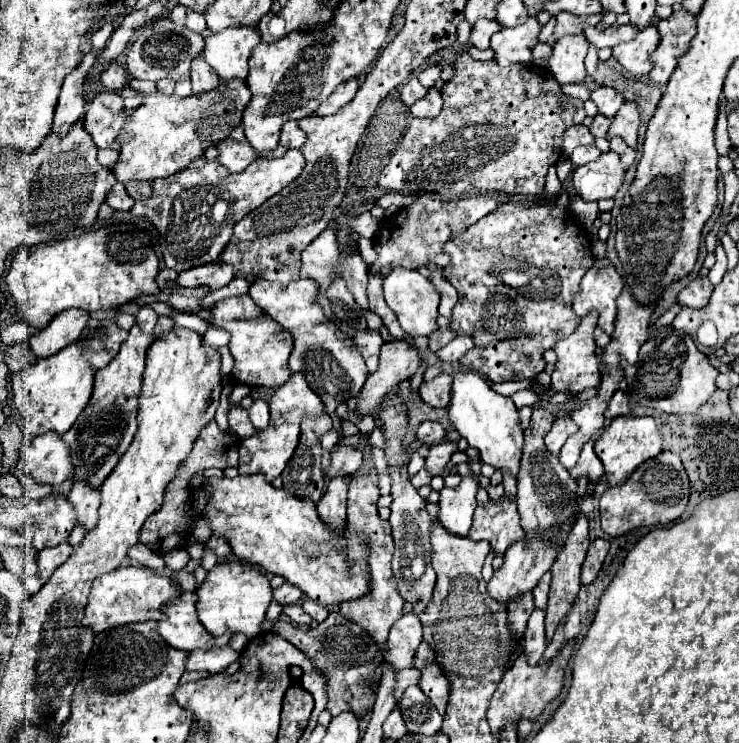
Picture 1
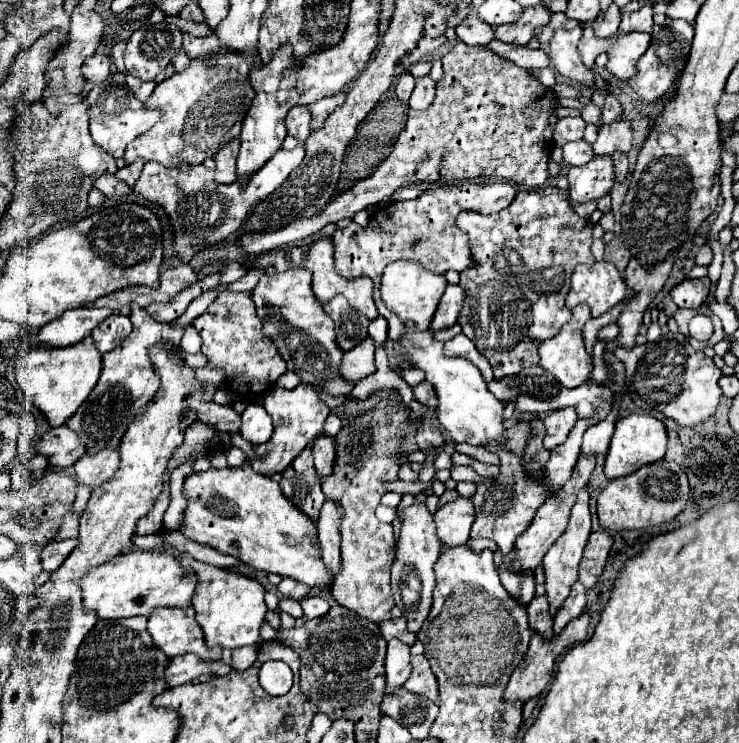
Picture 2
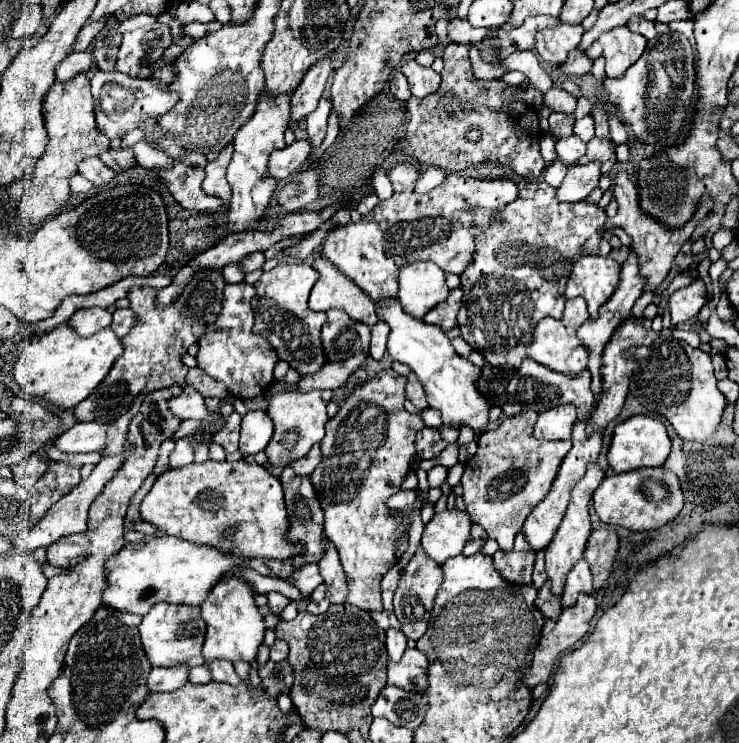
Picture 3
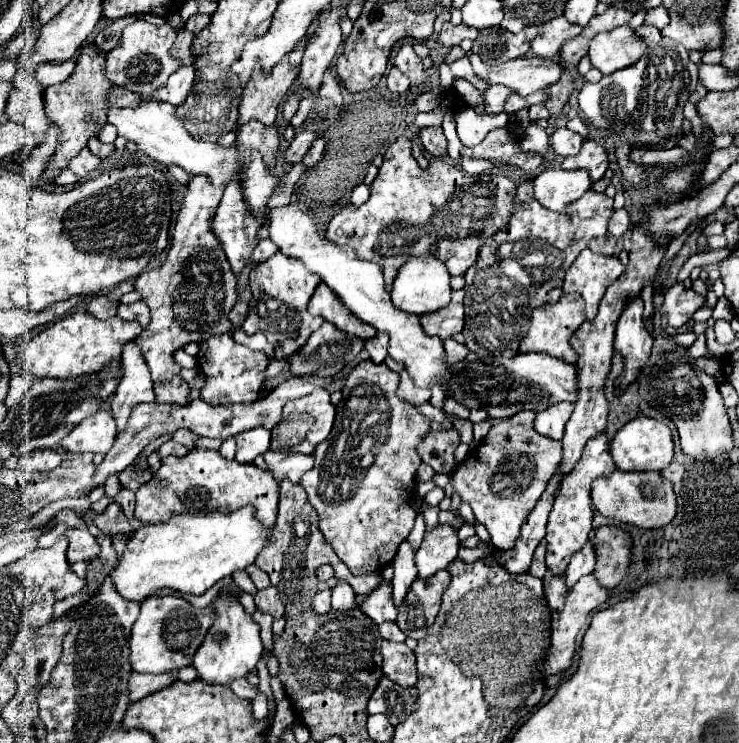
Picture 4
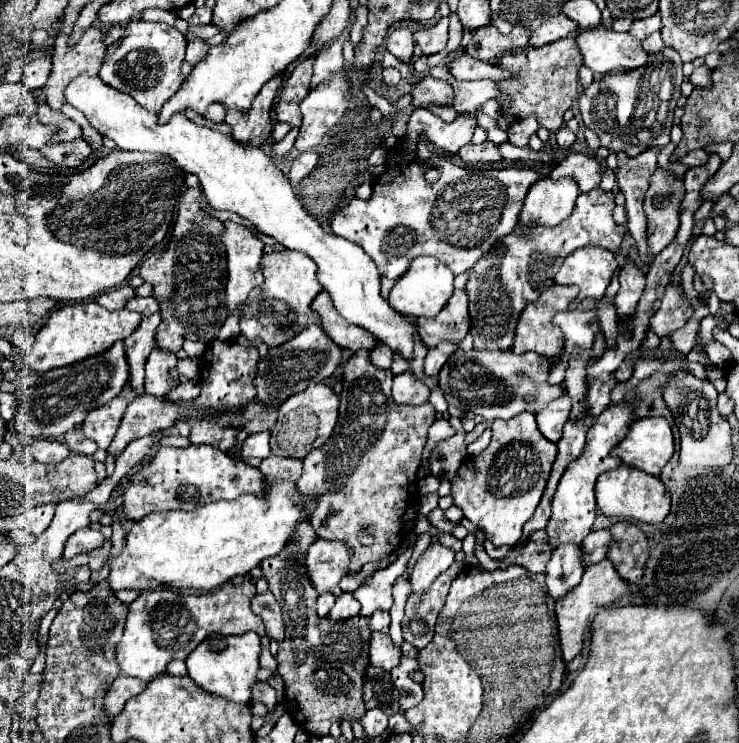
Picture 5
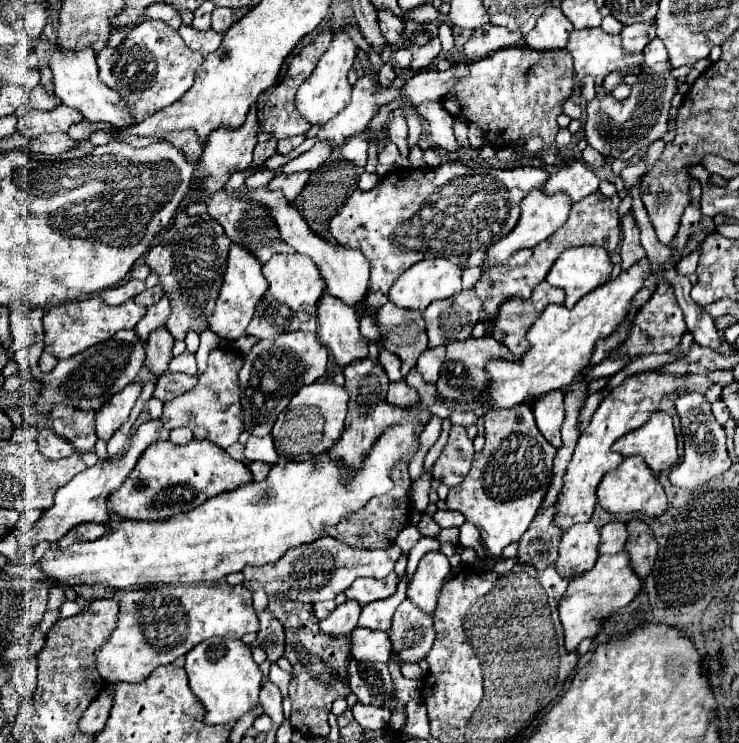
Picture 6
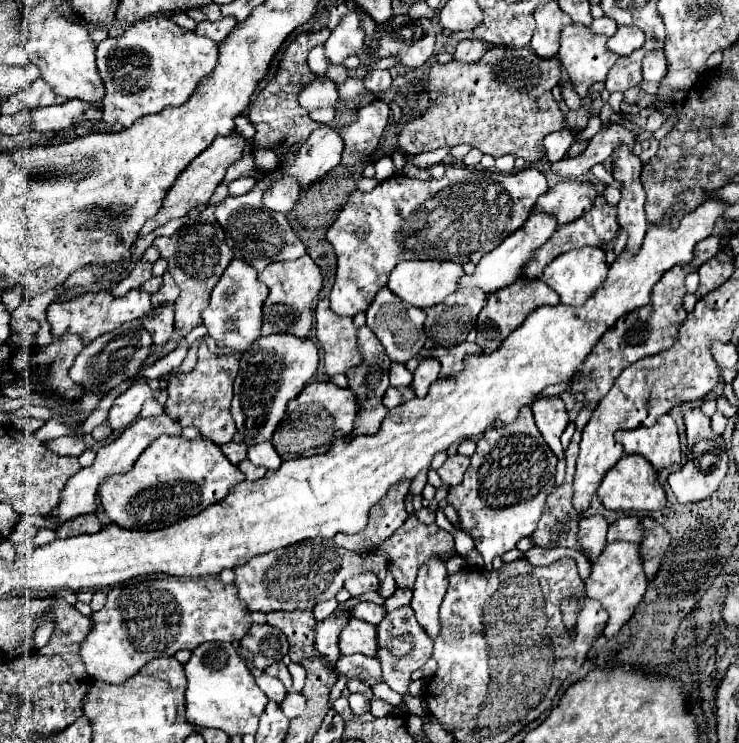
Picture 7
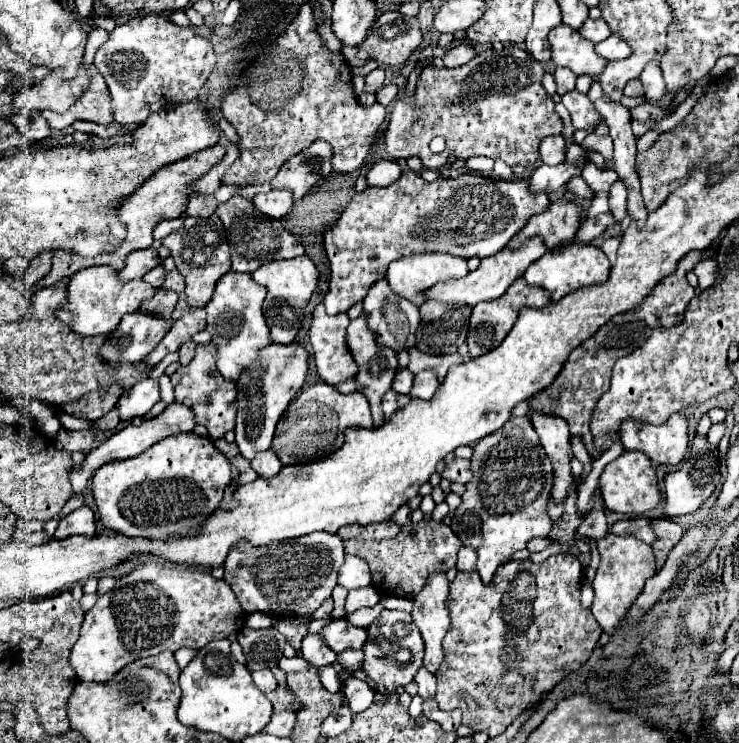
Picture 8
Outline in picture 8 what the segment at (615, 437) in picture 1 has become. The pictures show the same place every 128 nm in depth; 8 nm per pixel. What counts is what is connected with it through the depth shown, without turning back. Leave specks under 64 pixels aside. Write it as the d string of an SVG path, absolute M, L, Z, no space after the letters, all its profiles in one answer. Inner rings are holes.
M672 414L664 424L648 424L644 420L624 420L620 426L620 440L624 450L640 450L650 456L652 464L680 464L688 450L688 420L682 414Z

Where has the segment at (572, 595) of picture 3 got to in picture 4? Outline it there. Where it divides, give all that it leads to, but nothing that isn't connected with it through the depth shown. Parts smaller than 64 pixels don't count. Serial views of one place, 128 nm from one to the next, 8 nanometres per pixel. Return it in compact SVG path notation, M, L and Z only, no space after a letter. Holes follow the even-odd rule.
M592 538L582 546L582 550L578 550L574 556L572 556L572 560L570 560L570 564L568 564L568 568L566 568L566 582L568 582L568 588L572 588L576 582L578 582L578 578L580 576L586 576L586 574L590 574L592 570L594 570L594 566L596 566L596 554L594 554L596 550L592 548Z

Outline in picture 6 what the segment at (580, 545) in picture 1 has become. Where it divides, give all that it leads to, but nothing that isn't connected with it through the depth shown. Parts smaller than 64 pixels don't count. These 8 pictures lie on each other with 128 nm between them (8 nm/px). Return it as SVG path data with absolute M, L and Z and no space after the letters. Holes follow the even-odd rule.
M656 370L638 372L628 376L620 386L612 388L612 392L600 402L600 406L592 416L590 426L580 436L572 462L564 474L564 488L560 492L560 498L556 504L556 516L554 516L556 524L562 530L568 530L572 524L590 520L596 506L596 488L600 480L604 478L606 472L614 470L624 460L624 456L612 450L612 444L620 436L644 426L650 420L650 414L658 412L660 402L680 392L688 380L690 380L690 374L668 374L668 372L656 372Z

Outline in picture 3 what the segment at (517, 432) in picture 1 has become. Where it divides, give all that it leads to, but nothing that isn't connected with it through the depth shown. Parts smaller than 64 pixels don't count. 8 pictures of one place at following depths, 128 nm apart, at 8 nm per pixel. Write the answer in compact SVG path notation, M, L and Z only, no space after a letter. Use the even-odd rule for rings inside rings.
M382 298L376 302L376 312L382 322L390 326L388 336L388 352L396 362L410 366L410 370L418 376L424 392L428 396L428 404L442 414L444 424L454 424L460 428L468 424L472 430L482 430L488 422L490 404L486 398L476 390L476 380L480 376L480 368L472 362L460 358L450 344L450 338L436 326L430 326L414 316L408 316L396 298Z

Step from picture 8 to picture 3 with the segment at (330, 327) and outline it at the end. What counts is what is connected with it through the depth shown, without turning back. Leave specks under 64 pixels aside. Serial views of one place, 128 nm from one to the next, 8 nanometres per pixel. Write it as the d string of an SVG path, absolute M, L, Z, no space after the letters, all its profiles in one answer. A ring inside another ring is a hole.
M316 256L314 258L314 264L312 264L318 272L320 272L320 278L318 282L314 284L312 288L312 294L310 294L310 300L308 300L308 306L312 310L330 310L330 308L336 308L336 310L342 310L342 312L348 312L348 316L352 316L352 320L358 320L362 324L368 324L368 326L374 326L378 322L378 316L376 316L376 308L374 308L374 302L350 280L346 278L338 268L334 268L324 256Z

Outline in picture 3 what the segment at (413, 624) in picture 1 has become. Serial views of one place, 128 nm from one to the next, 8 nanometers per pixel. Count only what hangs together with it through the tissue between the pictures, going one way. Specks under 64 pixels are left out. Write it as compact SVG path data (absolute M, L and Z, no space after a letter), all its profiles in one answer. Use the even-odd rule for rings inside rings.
M382 610L382 612L370 612L372 620L380 626L380 628L400 628L400 622L396 620L394 612L388 612L388 610Z

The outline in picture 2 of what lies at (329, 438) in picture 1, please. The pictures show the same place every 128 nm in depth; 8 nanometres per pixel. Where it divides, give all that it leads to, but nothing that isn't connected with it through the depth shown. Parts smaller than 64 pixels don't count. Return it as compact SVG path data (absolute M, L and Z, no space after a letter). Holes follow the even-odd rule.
M330 412L324 424L324 436L330 436L334 438L336 434L340 431L342 427L342 422L340 418L333 412Z

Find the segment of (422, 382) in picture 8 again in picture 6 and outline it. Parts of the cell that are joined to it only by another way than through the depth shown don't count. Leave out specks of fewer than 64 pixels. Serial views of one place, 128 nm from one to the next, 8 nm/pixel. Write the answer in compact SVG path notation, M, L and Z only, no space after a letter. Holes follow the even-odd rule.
M444 346L430 348L430 350L422 352L422 356L418 358L416 370L422 374L424 382L434 384L434 382L438 380L438 372L440 372L440 366L442 366L442 362L444 362L444 356L446 356Z

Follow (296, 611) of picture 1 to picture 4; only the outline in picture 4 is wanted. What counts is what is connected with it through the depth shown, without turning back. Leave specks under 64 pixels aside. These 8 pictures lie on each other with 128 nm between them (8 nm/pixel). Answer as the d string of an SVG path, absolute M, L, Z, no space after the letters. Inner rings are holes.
M268 586L266 590L260 590L254 596L254 602L256 602L256 608L260 612L268 612L274 618L282 618L284 616L284 606L282 606L280 596L278 596L278 590L274 586Z

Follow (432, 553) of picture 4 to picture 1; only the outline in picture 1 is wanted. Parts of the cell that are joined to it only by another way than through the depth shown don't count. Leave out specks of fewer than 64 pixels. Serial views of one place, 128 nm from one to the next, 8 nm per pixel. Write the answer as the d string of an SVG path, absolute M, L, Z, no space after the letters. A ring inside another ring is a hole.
M476 476L462 478L458 488L442 488L438 522L454 536L468 536L472 526L472 514L476 508Z

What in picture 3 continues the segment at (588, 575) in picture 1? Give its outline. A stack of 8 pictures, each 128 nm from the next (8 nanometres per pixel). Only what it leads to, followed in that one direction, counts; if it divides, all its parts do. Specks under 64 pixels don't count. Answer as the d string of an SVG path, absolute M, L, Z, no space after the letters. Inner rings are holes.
M608 528L592 530L584 550L584 558L588 560L590 572L594 576L594 590L600 590L610 578L610 572L618 554L618 542L620 538L614 530L608 530Z

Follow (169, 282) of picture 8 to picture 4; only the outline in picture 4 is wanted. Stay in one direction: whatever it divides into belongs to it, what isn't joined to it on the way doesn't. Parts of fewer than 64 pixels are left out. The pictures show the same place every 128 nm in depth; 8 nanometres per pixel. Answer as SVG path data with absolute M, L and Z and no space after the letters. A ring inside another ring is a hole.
M130 340L122 348L122 366L124 366L124 378L110 398L110 410L116 418L118 430L126 428L128 416L132 408L140 402L152 402L152 378L148 372L148 364L140 352L140 346L136 340Z

